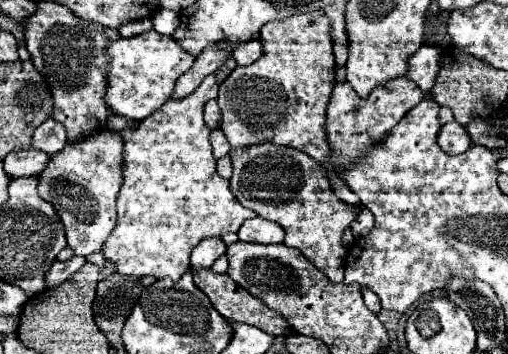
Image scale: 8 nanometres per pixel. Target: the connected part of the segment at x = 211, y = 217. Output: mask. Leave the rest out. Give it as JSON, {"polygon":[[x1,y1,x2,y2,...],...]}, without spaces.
{"polygon":[[207,75,207,77,203,79,203,83,201,83,191,95,187,95,187,97,183,97,183,99,179,99,179,101,169,101,169,105,165,103,163,109,157,109,151,117,139,121,139,125,137,125,135,129,121,131,121,135,125,137,125,151,123,151,123,157,125,157,125,169,123,169,123,173,125,173,125,183,123,183,123,189,121,189,121,193,119,193,119,197,117,197,117,215,119,215,117,227,115,227,115,231,111,233,111,237,107,239,105,253,103,253,107,259,111,259,111,261,115,263,115,267,117,267,119,273,123,273,123,275,135,275,135,277,151,275,151,277,155,277,155,279,169,277,169,279,173,279,173,281,179,281,181,275,191,269,191,263,189,263,191,251,193,251,203,239,207,239,207,237,223,237,225,233,237,233,239,227,241,227,241,223,243,223,245,219,251,219,251,217,257,215,255,211,245,209,245,207,235,199,235,195,233,195,231,189,229,189,229,181,223,179,223,177,219,177,219,173,217,173,217,159,213,157,213,153,211,153,211,143,209,143,209,133,211,133,211,129,209,129,209,127,205,125,205,121,203,121,203,107,205,107,205,103,207,103,209,99,215,99,215,97,217,97,217,81,215,81,215,75]]}

